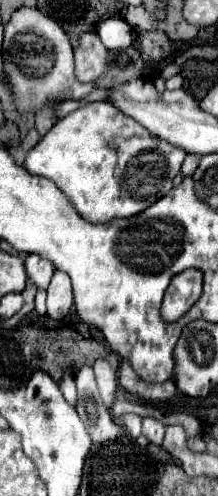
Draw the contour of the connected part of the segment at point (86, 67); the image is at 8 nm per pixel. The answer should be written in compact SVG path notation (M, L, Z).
M91 30L81 32L79 34L79 46L75 50L75 76L77 76L77 80L79 82L95 82L101 76L105 76L107 68L109 68L107 56L109 56L109 50L101 44L101 40L95 32L91 32Z

